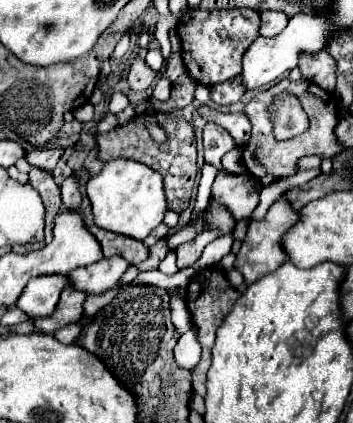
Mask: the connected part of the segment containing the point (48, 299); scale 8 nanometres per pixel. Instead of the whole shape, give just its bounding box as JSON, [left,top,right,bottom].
[16,276,70,318]

